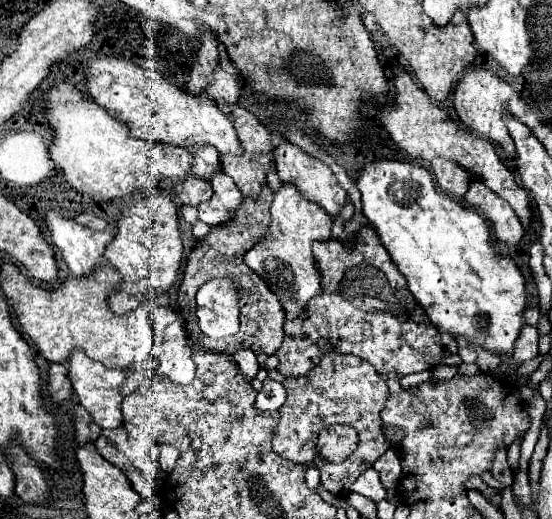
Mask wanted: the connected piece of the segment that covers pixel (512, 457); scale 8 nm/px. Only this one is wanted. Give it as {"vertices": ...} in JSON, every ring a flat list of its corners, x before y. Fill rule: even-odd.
{"vertices":[[517,439,507,450,507,461,513,473,515,473,519,467,520,445,521,442]]}

